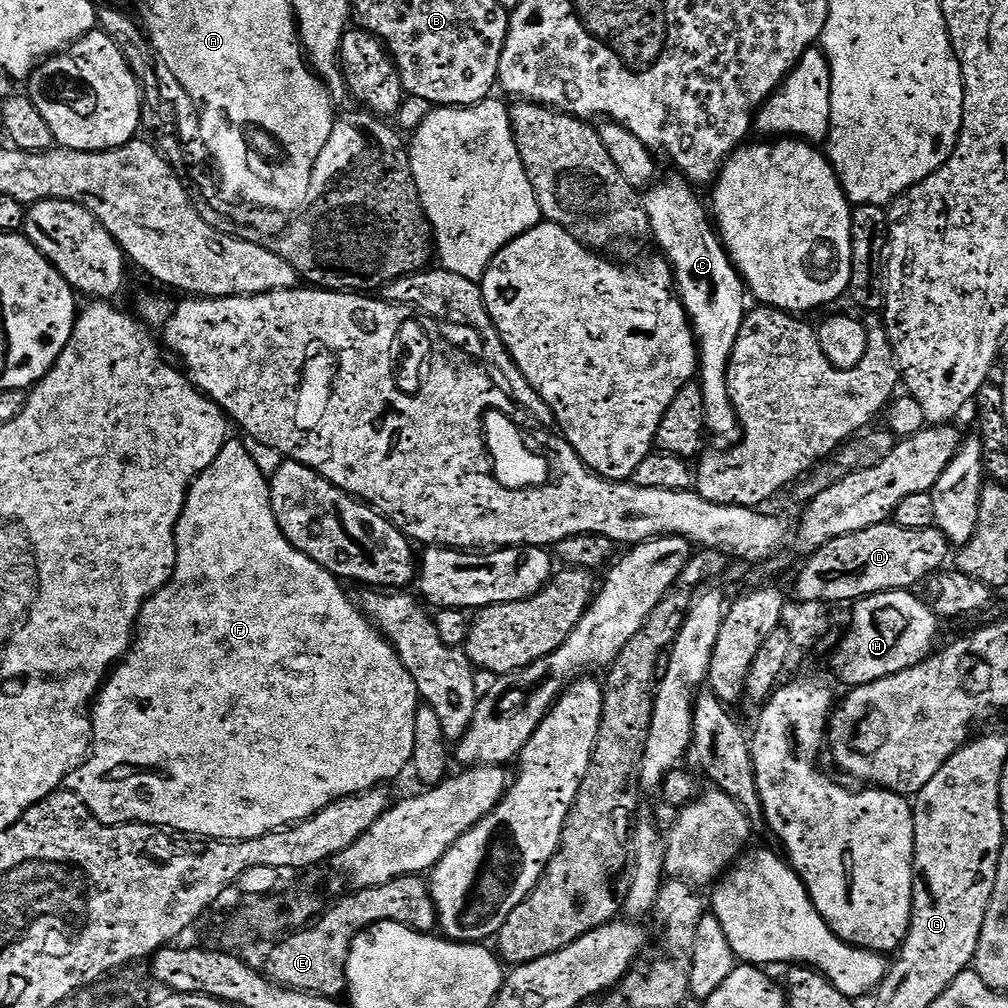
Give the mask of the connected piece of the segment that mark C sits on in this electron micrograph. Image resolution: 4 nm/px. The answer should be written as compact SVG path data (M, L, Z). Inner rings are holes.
M676 176L653 183L642 203L648 215L650 236L660 243L661 250L665 252L661 253L672 266L675 287L696 334L698 383L702 390L702 402L706 402L707 431L711 435L713 432L724 443L721 445L732 446L741 439L742 429L728 393L728 363L746 315L746 285L717 229L710 223L709 209L700 205L696 197L697 189Z

